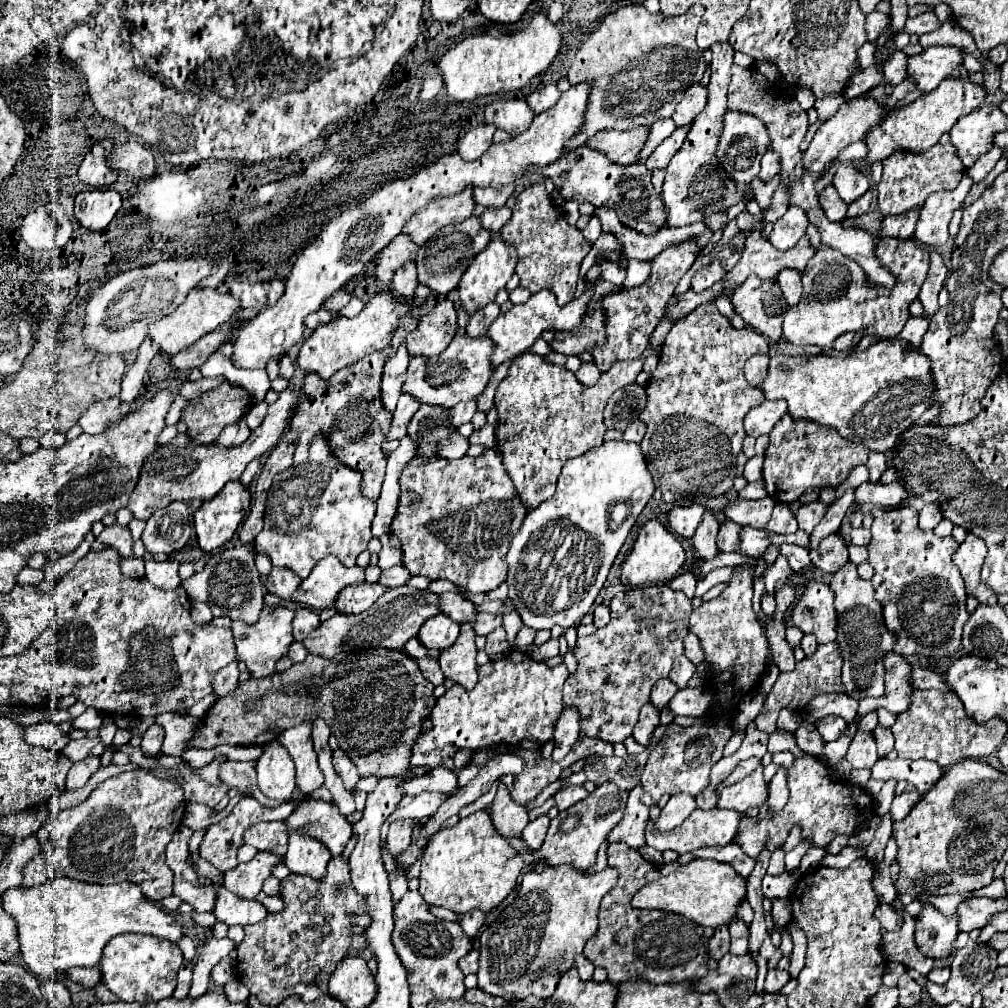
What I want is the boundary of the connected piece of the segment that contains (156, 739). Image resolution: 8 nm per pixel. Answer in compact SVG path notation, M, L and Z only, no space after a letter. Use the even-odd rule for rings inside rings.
M154 724L148 728L148 732L142 736L142 752L158 752L164 742L164 728Z

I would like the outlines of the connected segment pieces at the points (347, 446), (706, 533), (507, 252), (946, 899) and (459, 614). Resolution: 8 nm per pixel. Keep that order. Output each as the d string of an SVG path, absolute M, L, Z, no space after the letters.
M388 348L382 352L374 352L358 360L358 364L342 368L330 380L322 380L320 376L306 376L304 386L300 390L300 404L288 430L288 436L296 444L294 464L306 460L310 440L322 432L328 436L334 456L350 468L362 472L362 492L370 500L378 500L386 472L386 458L380 444L386 440L392 414L386 412L382 406L380 378L388 352Z
M706 510L702 522L698 524L698 528L692 536L692 544L700 552L702 560L712 560L714 556L718 556L718 548L716 548L718 528L720 528L720 524L718 524L716 516L712 514L712 510Z
M500 232L492 234L488 246L474 258L474 262L468 266L468 270L464 272L464 276L458 284L458 296L460 296L464 310L470 314L470 312L474 312L474 308L478 308L478 304L490 304L490 300L496 298L498 290L504 288L506 282L512 278L516 264L518 264L516 248L512 244L508 244L506 240L502 240Z
M966 891L946 896L920 896L918 900L928 900L932 902L944 916L949 916L955 912L961 903L970 899L974 892L975 891Z
M444 592L438 600L438 608L454 622L472 622L474 616L478 614L476 606L462 598L458 592Z

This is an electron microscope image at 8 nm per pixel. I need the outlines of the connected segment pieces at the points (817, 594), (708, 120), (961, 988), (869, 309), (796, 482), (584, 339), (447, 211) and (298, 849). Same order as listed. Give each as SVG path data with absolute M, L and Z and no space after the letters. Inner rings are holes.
M810 582L794 606L792 624L804 634L816 634L818 644L828 644L836 640L838 616L834 608L834 592L828 584Z
M716 42L710 46L710 52L712 52L712 74L708 84L708 102L692 122L692 130L686 142L670 160L666 168L664 186L662 186L662 200L668 210L666 222L672 228L686 226L692 222L702 222L702 218L712 212L726 212L742 196L734 180L726 176L724 168L718 164L714 156L718 138L722 134L722 124L724 124L722 114L726 112L726 90L730 84L730 68L734 64L734 48L730 48L728 42Z
M972 938L964 950L966 952L966 966L950 966L952 976L946 984L934 986L932 982L928 984L928 992L936 1004L950 1004L950 1002L960 1002L970 1006L974 994L980 992L984 984L988 984L994 976L996 956L986 954L988 960L978 960L982 948L976 938Z
M882 238L876 254L880 262L898 276L898 284L894 288L874 288L858 264L842 256L838 250L820 246L816 256L802 272L804 292L798 306L790 306L786 310L782 338L794 346L814 344L824 350L832 348L834 340L844 332L864 332L876 334L880 340L892 340L910 318L908 304L918 298L920 286L930 268L930 260L928 252L914 240L902 238Z
M784 414L770 432L770 444L764 456L764 484L768 496L780 504L796 502L810 488L840 486L854 466L866 464L868 448L842 438L834 428L810 420L792 420Z
M600 280L594 288L594 296L586 308L586 314L582 318L582 324L570 332L556 332L554 340L550 342L550 348L554 352L562 352L566 356L590 352L590 344L598 340L598 332L602 332L602 300L616 288L610 286L610 282Z
M464 188L454 196L438 196L430 200L402 226L402 232L408 234L416 246L422 246L436 230L448 224L458 224L470 218L472 212L474 212L472 190Z
M296 830L290 836L288 854L284 862L290 868L290 872L298 872L304 876L312 876L314 880L322 880L330 858L332 858L330 850L320 840L306 836L302 830Z

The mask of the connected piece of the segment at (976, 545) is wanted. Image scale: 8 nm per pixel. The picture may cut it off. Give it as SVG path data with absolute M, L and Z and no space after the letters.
M954 526L952 536L958 542L962 542L966 538L960 544L960 548L956 550L956 554L952 556L952 562L958 566L964 582L966 582L966 592L970 596L976 596L980 604L996 604L996 592L992 592L990 586L982 584L982 580L980 580L980 570L982 570L986 552L988 552L986 544L978 536L970 534L964 526Z

